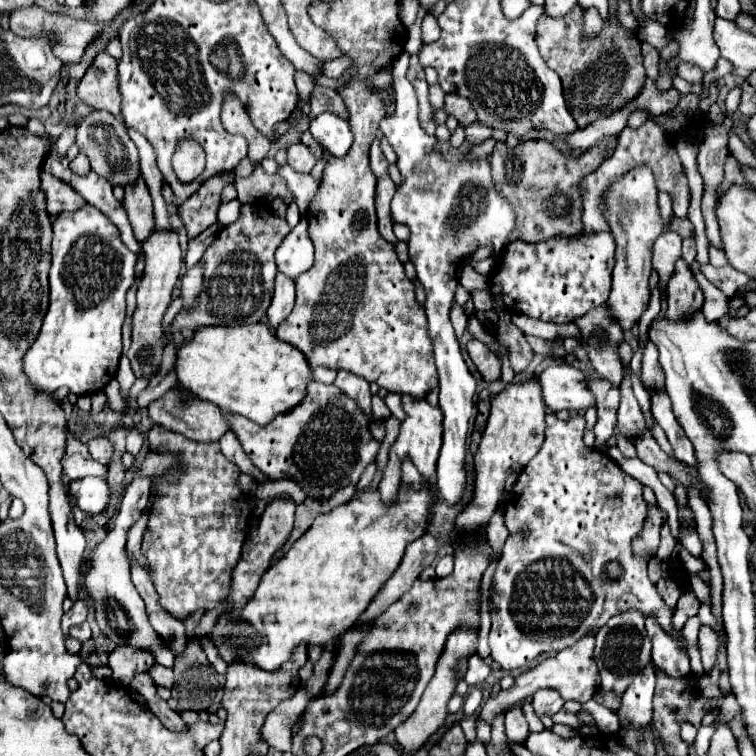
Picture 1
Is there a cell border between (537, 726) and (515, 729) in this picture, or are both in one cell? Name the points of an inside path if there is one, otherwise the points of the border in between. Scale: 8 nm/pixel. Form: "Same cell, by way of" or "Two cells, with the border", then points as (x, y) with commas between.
Two cells, with the border (521, 706), (525, 719), (527, 720), (527, 723), (529, 725), (529, 733)

